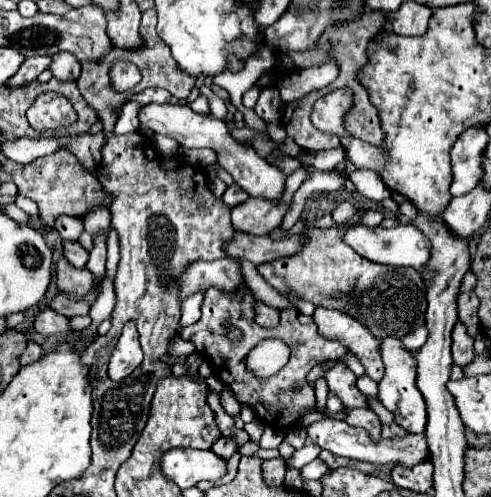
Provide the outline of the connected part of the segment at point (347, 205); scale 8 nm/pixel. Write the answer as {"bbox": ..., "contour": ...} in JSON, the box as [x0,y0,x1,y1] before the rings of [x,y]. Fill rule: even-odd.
{"bbox":[332,201,356,225],"contour":[[[342,201],[338,203],[338,207],[332,211],[332,219],[336,225],[344,225],[348,223],[352,217],[356,215],[356,207],[350,201]]]}

